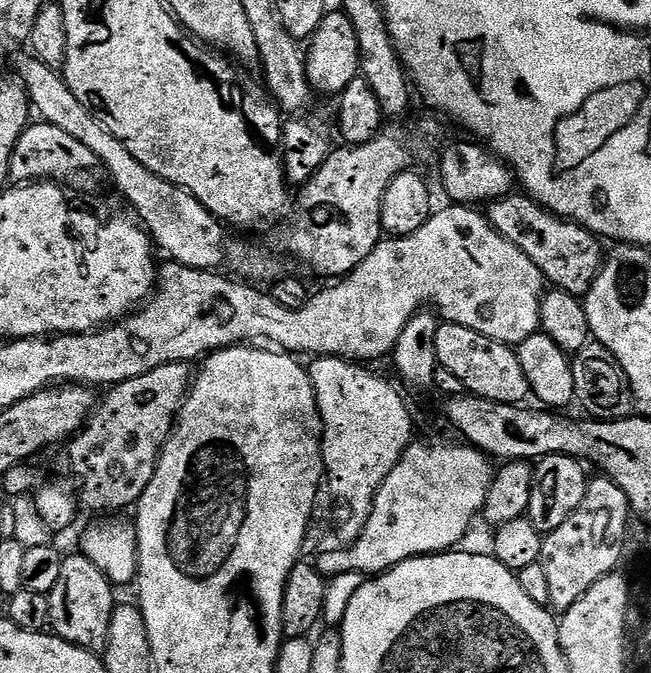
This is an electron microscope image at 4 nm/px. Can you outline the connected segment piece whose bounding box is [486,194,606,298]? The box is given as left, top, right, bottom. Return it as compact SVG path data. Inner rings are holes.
M509 194L487 205L486 215L492 228L498 230L502 238L514 242L514 246L518 246L518 250L522 250L522 254L526 254L534 266L538 266L552 288L561 288L563 292L581 298L587 296L606 259L605 249L600 249L601 241L596 233L589 232L581 224L565 222L548 209L540 207L527 194L519 195Z

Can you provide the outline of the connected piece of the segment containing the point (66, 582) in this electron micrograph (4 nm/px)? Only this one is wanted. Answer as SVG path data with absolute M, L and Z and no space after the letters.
M81 554L64 556L62 575L58 586L48 596L50 602L51 631L66 642L89 650L103 649L108 640L110 618L114 607L112 600L114 585L104 576L102 570Z

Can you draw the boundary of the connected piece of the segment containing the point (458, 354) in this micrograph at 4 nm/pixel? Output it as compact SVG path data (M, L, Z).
M441 323L436 330L436 362L452 371L473 396L481 396L499 404L520 404L529 399L530 391L517 353L507 344L499 344L489 336L461 324Z

